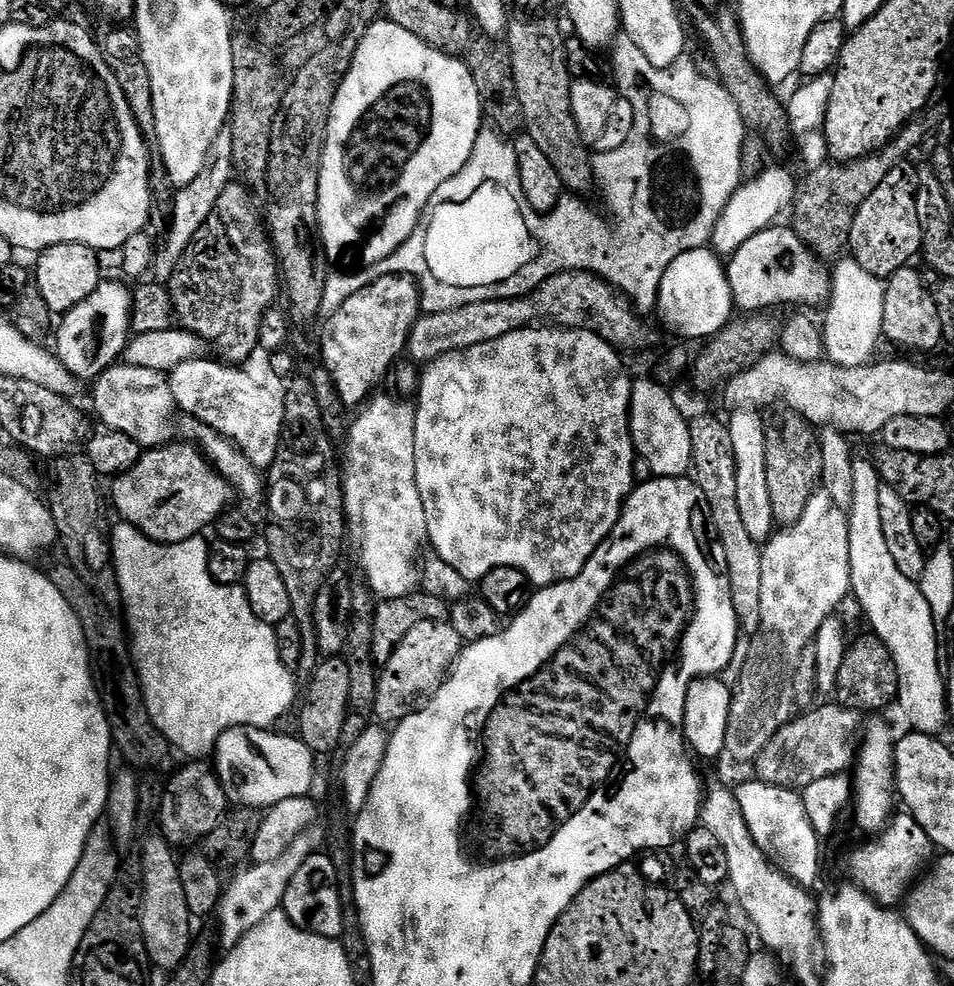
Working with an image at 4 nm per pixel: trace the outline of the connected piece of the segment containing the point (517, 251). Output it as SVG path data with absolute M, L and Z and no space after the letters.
M494 181L484 182L480 192L476 192L464 208L436 208L436 224L426 224L432 232L432 240L426 236L422 240L429 270L440 279L437 281L441 285L448 285L449 288L490 287L516 277L522 266L535 261L538 256L538 245L526 228L523 212L518 198L506 190L506 185L498 185Z

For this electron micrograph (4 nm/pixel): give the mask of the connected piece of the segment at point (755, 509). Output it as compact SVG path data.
M736 410L728 420L730 442L733 443L735 460L735 503L750 536L756 543L764 544L774 532L775 520L770 501L770 488L766 475L766 434L765 417L756 410Z

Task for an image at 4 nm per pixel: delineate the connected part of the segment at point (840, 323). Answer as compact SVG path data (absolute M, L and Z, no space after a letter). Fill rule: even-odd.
M844 258L835 265L832 295L828 308L828 321L822 324L824 350L833 364L871 365L884 330L885 285L881 277L872 276L858 262ZM836 269L836 272L835 272Z

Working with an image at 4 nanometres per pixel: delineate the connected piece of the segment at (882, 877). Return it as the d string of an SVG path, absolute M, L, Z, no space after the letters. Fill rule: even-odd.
M899 813L892 822L892 828L885 831L886 843L876 842L866 848L854 851L848 862L850 872L861 886L880 898L883 907L895 907L895 902L907 895L909 888L921 877L921 874L933 863L936 847L929 835L917 824L911 813Z

